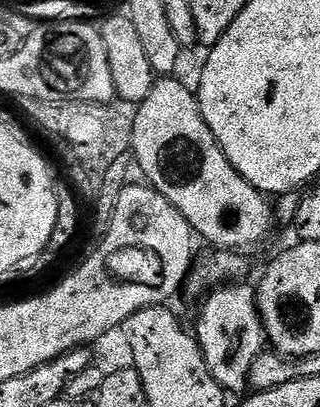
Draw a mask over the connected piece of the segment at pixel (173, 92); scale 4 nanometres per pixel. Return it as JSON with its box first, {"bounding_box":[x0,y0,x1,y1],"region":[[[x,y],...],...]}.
{"bounding_box":[132,77,275,253],"region":[[[161,77],[154,82],[151,93],[147,93],[147,97],[136,108],[133,115],[134,133],[132,155],[136,166],[141,167],[141,171],[146,175],[148,182],[159,193],[163,193],[163,197],[167,197],[167,201],[171,201],[171,205],[175,205],[175,209],[179,209],[179,213],[183,213],[183,217],[192,225],[194,232],[198,236],[201,235],[210,243],[210,248],[220,249],[223,251],[236,251],[238,253],[248,252],[248,247],[257,247],[269,234],[273,231],[273,223],[275,224],[275,207],[272,202],[262,192],[256,191],[254,187],[248,183],[244,177],[235,169],[235,165],[231,165],[231,161],[227,161],[227,153],[223,153],[223,149],[219,145],[219,141],[215,141],[215,133],[211,133],[211,129],[207,125],[207,121],[203,121],[203,113],[201,106],[197,104],[197,96],[194,88],[188,87],[185,83],[180,83],[177,77]]]}

